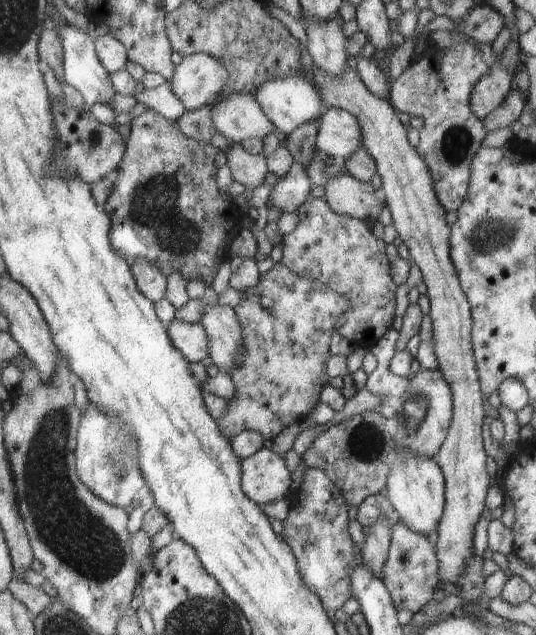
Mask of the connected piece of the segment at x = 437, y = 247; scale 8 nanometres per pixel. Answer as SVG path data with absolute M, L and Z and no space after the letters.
M312 63L310 69L305 69L304 74L297 76L305 76L314 85L326 109L343 109L358 119L361 145L374 158L377 172L381 176L383 202L389 207L398 236L409 249L410 260L420 270L427 286L434 352L442 377L452 390L452 419L437 460L445 475L445 510L433 543L438 558L440 582L456 584L457 577L466 569L466 564L473 556L473 528L485 506L485 496L493 480L489 480L485 470L487 456L481 442L481 424L485 412L470 343L470 304L450 257L451 227L445 219L447 212L435 194L426 161L407 140L405 125L399 122L399 116L387 104L388 100L373 96L365 88L351 66L345 65L340 75L330 75Z

